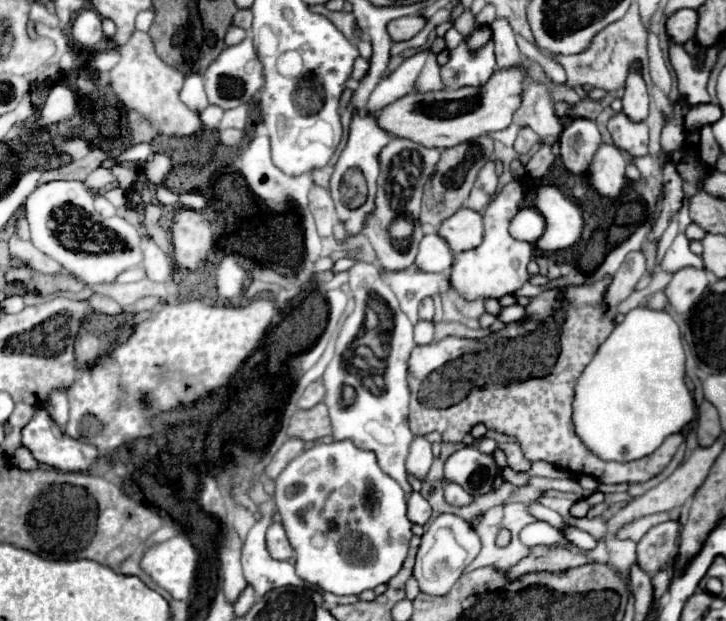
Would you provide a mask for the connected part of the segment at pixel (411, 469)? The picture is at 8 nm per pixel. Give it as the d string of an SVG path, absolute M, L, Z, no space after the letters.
M415 436L407 456L407 472L423 480L431 468L431 462L433 462L431 444L427 442L425 436Z

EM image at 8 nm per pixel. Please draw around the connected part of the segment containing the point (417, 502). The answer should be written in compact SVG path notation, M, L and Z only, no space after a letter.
M413 492L407 500L407 506L409 506L409 520L411 522L417 522L417 524L427 524L427 520L431 518L431 504L419 494L419 492Z

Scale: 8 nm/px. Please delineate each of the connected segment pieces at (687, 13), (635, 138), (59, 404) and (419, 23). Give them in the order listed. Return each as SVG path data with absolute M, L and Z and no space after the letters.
M679 10L667 20L667 34L677 44L685 44L687 40L695 38L699 14L695 10Z
M617 112L609 122L607 130L613 138L613 144L621 150L627 150L631 156L647 156L647 124L645 122L633 122L623 112Z
M53 390L53 392L49 394L47 410L49 410L49 416L51 416L59 426L65 426L65 422L67 422L67 418L69 418L67 394L65 394L63 390Z
M405 16L405 18L397 18L389 24L389 34L395 42L401 42L401 40L409 40L413 38L415 34L419 34L423 30L423 26L427 24L427 18L425 16Z

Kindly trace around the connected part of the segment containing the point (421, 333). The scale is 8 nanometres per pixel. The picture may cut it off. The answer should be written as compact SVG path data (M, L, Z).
M417 322L415 326L415 344L425 346L433 342L433 322Z

